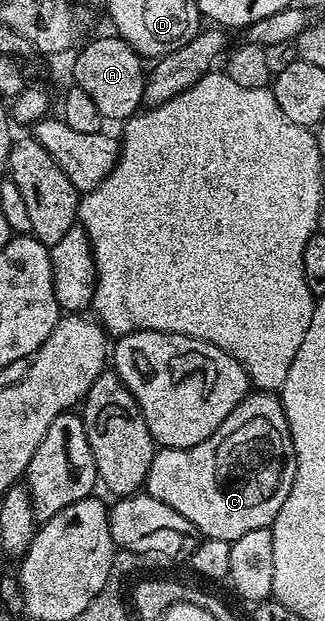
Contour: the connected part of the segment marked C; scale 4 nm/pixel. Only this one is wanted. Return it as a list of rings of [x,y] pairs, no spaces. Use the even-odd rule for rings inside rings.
[[[254,390],[204,442],[191,448],[159,447],[152,458],[144,492],[164,502],[164,506],[172,506],[178,514],[184,514],[192,522],[195,533],[205,539],[232,541],[252,530],[273,525],[280,506],[284,506],[284,498],[288,498],[288,490],[292,490],[297,469],[296,450],[281,399],[275,393]]]

